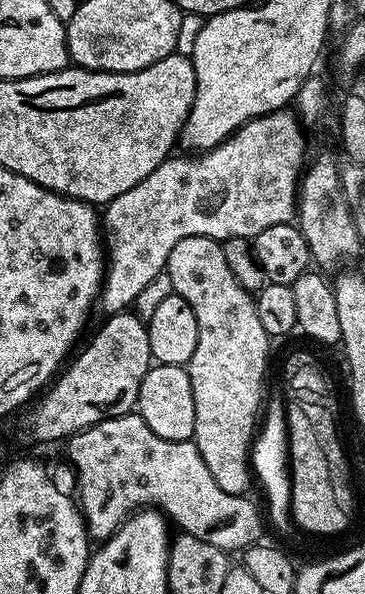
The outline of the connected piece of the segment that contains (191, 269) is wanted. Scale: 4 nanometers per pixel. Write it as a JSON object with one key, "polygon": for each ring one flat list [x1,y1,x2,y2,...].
{"polygon":[[186,237,182,241,178,241,174,245,174,249,170,249,166,274,172,282,173,292,184,298,186,305,190,305,190,309,194,309,194,317,198,321,198,345,194,349,194,357,190,357,190,361,186,364,188,376,194,389,194,413,196,414,194,442,196,448,198,453,202,453,202,461,206,461,206,469,210,469,210,473,214,473,214,481,218,481,218,485,222,485,222,489,226,489,226,493,245,494,249,490,247,487,254,483,254,475,250,470,250,452,253,448,254,436,258,431,258,413,256,417,256,410,259,412,262,407,260,390,264,387,264,370,268,367,268,343,270,343,270,337,266,333,266,329,262,329,262,321,258,321,255,298,246,289,242,289,242,285,238,285,238,281,234,281,234,273,230,273,230,265,226,265,223,246,217,240,207,239,206,237]]}

